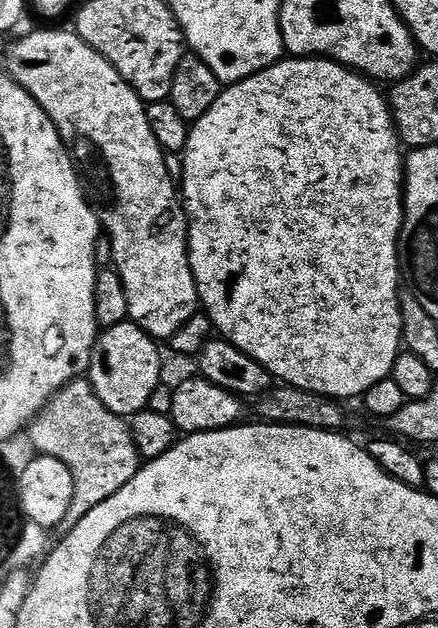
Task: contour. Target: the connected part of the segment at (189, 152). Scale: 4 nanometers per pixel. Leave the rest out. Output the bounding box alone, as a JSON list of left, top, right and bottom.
[179,56,405,402]

